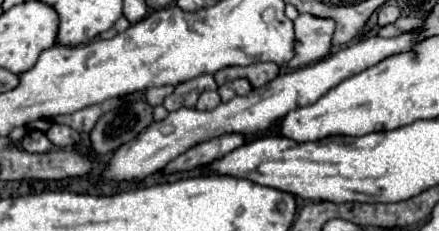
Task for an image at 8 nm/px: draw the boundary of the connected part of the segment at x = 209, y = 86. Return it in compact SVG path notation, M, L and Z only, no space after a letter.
M203 74L203 76L199 76L199 78L193 78L193 80L187 80L187 82L179 84L179 86L175 88L175 92L165 98L163 106L165 106L169 112L171 112L171 110L179 110L179 108L183 108L183 106L193 108L195 102L197 102L197 98L199 98L199 94L201 94L203 90L215 90L215 80L213 80L211 74Z

